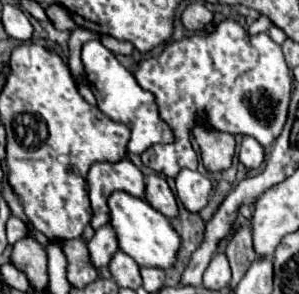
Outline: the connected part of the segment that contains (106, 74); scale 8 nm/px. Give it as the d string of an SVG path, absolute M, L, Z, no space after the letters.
M101 41L83 43L81 59L83 59L83 65L85 65L89 87L91 87L93 95L95 95L95 99L97 99L97 107L109 119L119 121L119 123L123 123L123 125L127 125L131 129L131 139L127 143L127 151L129 153L141 155L145 149L149 149L155 143L171 143L173 141L173 133L169 131L167 123L161 121L161 117L157 113L157 105L155 105L153 95L143 91L137 85L137 81L131 75L131 71L127 71L115 59L115 55L101 45Z

